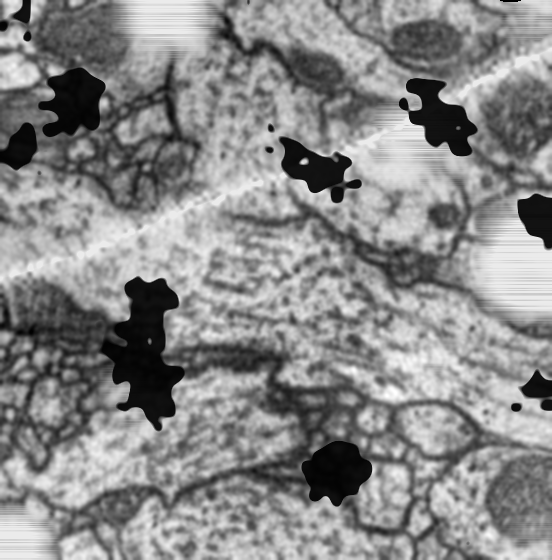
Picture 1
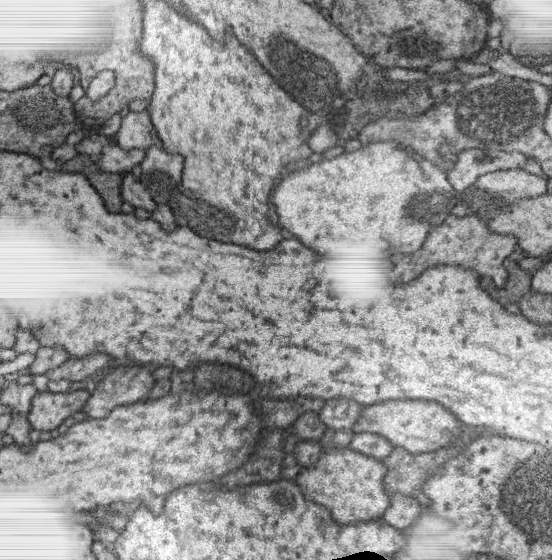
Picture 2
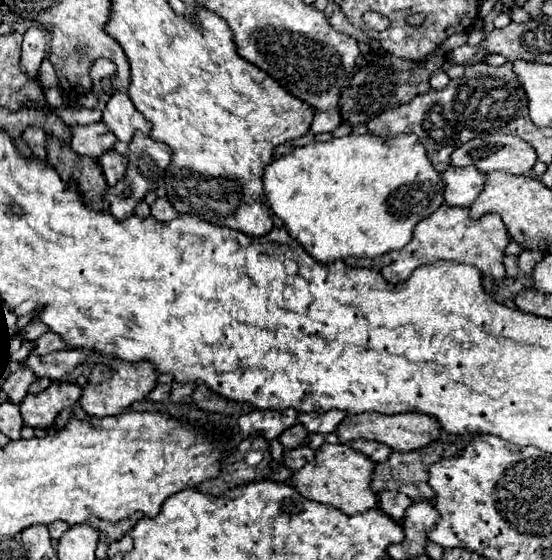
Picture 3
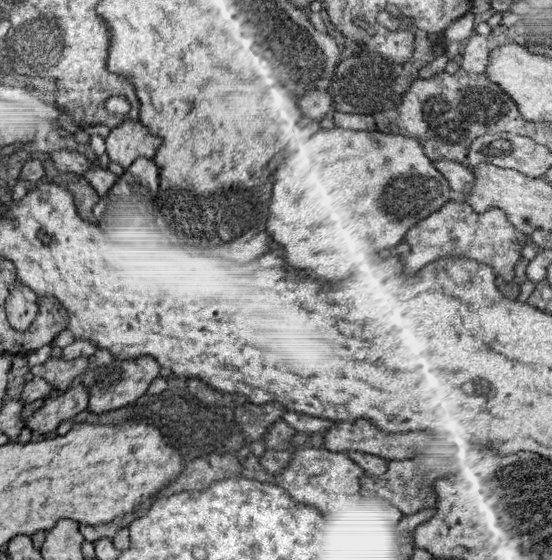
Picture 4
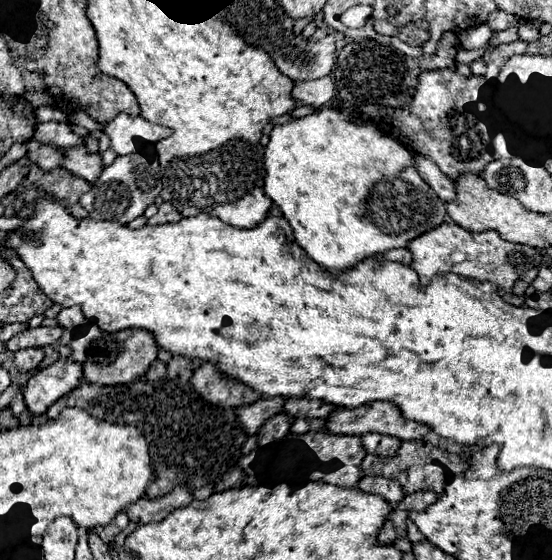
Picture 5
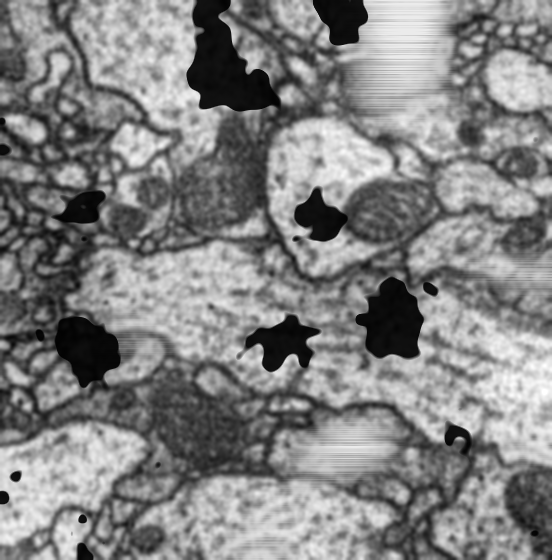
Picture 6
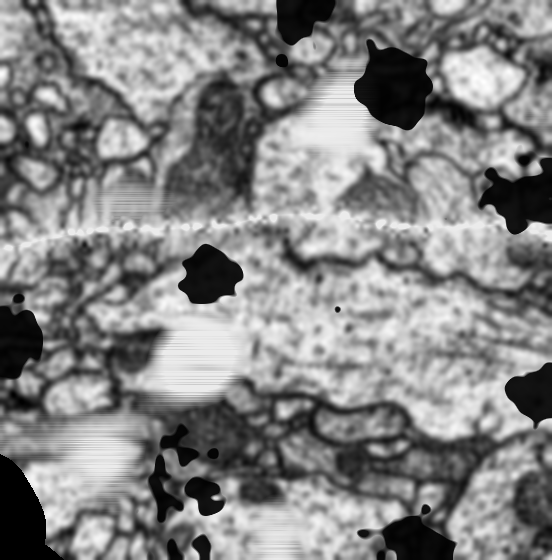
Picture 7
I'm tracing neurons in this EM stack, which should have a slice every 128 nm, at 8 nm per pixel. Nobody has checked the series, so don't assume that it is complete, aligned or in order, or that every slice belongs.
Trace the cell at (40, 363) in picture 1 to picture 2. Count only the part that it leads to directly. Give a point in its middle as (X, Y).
(47, 358)

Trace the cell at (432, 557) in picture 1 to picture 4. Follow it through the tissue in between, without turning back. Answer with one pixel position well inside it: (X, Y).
(404, 533)

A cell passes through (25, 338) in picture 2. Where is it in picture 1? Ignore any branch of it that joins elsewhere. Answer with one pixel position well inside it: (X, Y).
(23, 345)

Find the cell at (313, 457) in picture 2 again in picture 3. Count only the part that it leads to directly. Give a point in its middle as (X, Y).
(296, 459)

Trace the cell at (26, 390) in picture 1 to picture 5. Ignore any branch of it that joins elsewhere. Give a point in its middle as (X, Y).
(27, 360)

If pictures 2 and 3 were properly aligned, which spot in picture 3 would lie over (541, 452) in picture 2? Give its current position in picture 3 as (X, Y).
(536, 454)

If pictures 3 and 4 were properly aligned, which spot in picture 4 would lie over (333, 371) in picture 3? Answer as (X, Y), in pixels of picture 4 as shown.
(339, 378)

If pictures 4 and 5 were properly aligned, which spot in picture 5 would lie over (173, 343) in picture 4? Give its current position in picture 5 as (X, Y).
(173, 319)

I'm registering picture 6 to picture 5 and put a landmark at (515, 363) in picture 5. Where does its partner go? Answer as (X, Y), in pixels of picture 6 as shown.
(500, 368)

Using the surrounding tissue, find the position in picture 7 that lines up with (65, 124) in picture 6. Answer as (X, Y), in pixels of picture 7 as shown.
(52, 115)

